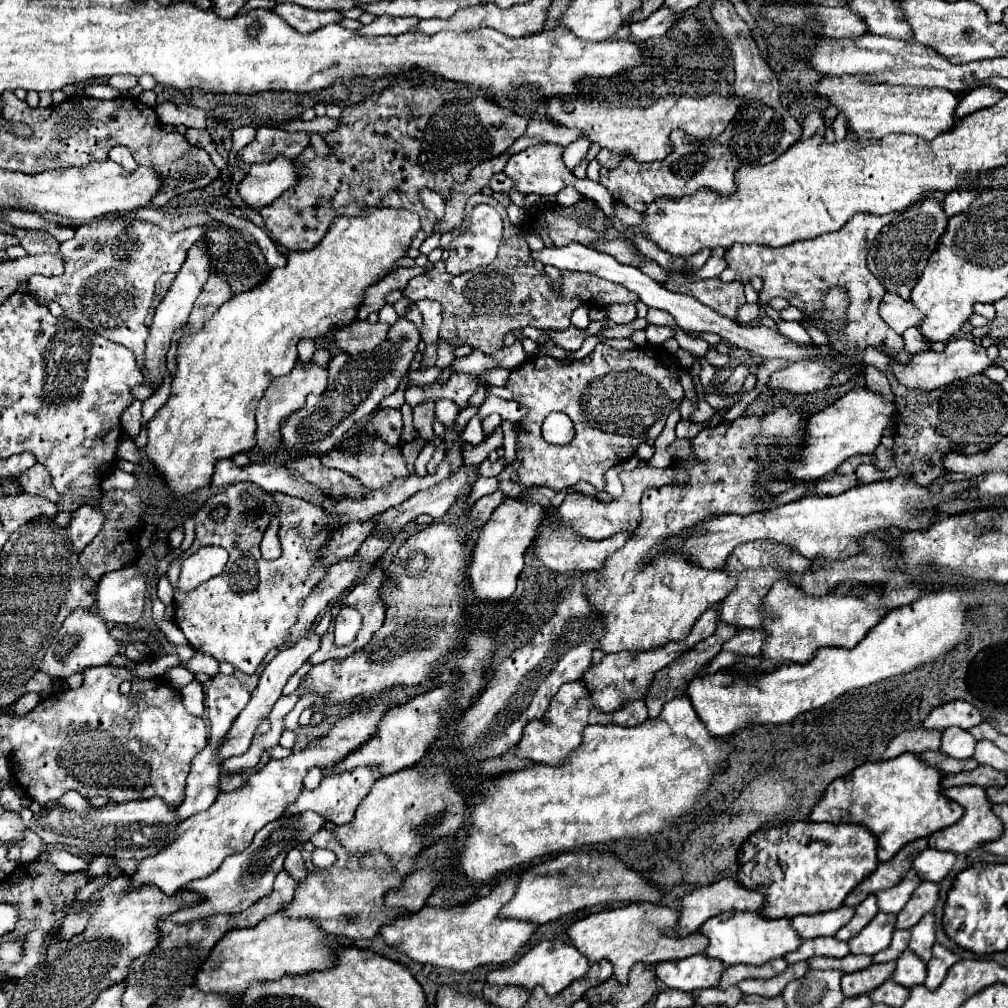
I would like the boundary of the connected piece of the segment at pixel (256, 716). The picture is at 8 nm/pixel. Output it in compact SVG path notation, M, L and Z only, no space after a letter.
M311 628L305 638L301 638L295 646L291 646L291 648L279 652L279 654L267 664L265 672L261 674L261 680L259 680L257 690L251 694L251 700L249 700L249 704L245 706L245 710L241 710L241 714L237 716L237 722L233 722L233 730L229 730L229 738L225 738L225 746L221 746L221 762L227 760L227 758L231 758L231 756L239 756L239 754L245 754L245 752L247 752L247 748L249 748L249 744L251 744L251 738L253 738L253 734L255 734L255 728L269 716L273 704L281 698L281 690L283 690L283 686L287 684L287 680L289 680L289 678L303 666L303 662L307 662L309 656L319 648L319 640L321 640L321 638L315 634L315 628Z

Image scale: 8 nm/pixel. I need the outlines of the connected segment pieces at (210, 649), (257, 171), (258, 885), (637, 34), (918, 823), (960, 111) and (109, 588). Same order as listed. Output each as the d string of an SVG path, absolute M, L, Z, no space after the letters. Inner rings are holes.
M251 482L233 484L221 494L211 496L195 514L193 546L183 556L179 556L183 560L203 546L223 546L229 552L229 562L219 576L203 582L193 592L175 590L173 620L183 630L183 634L195 650L207 652L219 662L229 662L245 674L255 674L257 666L263 662L267 652L283 644L285 636L289 634L289 628L295 624L301 600L307 598L311 588L327 572L327 568L321 566L317 556L319 548L331 534L327 530L327 524L331 520L329 514L305 500L289 498L287 494L273 494L273 502L277 500L281 508L279 542L283 552L277 560L263 560L259 544L263 532L269 526L269 516L253 514L251 518L251 512L257 512L257 508L263 506L269 498L271 494L267 494L265 498L261 494L261 488L253 486ZM221 504L229 508L223 520L205 518L205 510L213 510ZM301 572L303 582L291 582L297 580Z
M277 156L269 164L253 164L247 176L241 180L237 192L249 208L261 210L279 198L285 190L293 188L297 180L299 174L293 160Z
M305 812L301 816L279 818L275 822L269 822L263 830L259 830L255 834L253 842L247 846L245 852L225 858L223 864L219 866L219 870L215 870L211 876L189 882L183 890L197 894L199 902L195 906L181 908L171 916L165 916L165 920L171 920L175 924L189 924L193 920L207 918L213 914L239 914L239 912L247 910L259 898L269 894L269 890L273 890L273 880L281 872L287 852L299 844L305 844L315 832L319 832L323 828L323 824L325 824L325 818L319 814L313 814L313 812Z
M661 6L657 12L653 12L647 20L643 22L635 22L629 26L631 30L631 36L639 42L643 40L649 40L649 38L657 38L657 36L663 36L675 22L675 12L671 12L669 8Z
M901 754L891 760L867 762L847 778L833 780L813 806L807 820L829 824L861 824L877 838L879 862L891 860L907 842L955 824L963 816L957 802L941 796L941 772L929 768L915 754Z
M987 86L975 88L975 90L967 92L965 96L961 96L961 102L957 106L957 118L969 116L981 108L989 108L989 106L997 104L1001 98L1003 98L1003 92L999 92L995 88L987 88Z
M125 566L101 576L97 582L95 608L105 622L135 624L143 614L145 592L147 578L137 566Z

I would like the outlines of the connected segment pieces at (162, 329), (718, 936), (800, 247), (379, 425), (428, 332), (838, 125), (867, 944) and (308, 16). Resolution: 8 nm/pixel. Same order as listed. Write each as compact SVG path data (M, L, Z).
M197 240L195 246L189 250L187 260L183 262L181 270L177 272L177 278L173 282L173 286L169 288L169 292L165 294L165 298L161 300L161 304L157 306L153 324L149 328L149 338L147 338L147 350L145 350L145 370L149 370L149 374L153 374L153 378L157 378L157 382L163 382L169 372L165 366L165 356L171 344L171 338L175 334L175 330L179 330L181 326L187 324L191 308L195 298L199 296L199 292L203 290L205 280L209 278L209 254L207 254L207 244L205 240Z
M725 912L709 918L699 932L707 936L709 944L705 948L705 956L721 960L725 966L733 964L751 964L759 966L763 962L769 962L773 958L783 958L785 954L793 952L799 948L801 938L797 932L793 932L791 924L787 918L779 920L769 920L763 918L757 912Z
M855 214L841 230L833 234L821 234L811 240L795 242L783 248L759 246L759 244L733 244L731 252L725 252L727 266L735 270L735 280L741 284L751 282L755 276L763 280L765 290L759 294L759 304L767 304L771 298L781 296L791 306L799 308L805 314L815 314L823 308L823 296L831 286L841 286L849 292L849 324L845 332L829 332L831 336L831 350L865 350L865 348L879 348L887 346L893 352L903 350L903 338L895 334L879 316L879 302L885 294L881 282L869 272L867 268L867 252L879 234L879 230L889 224L897 214L887 216L873 216L873 214Z
M377 410L371 418L371 422L365 426L367 434L379 436L385 444L389 446L399 446L401 444L401 430L403 430L403 420L401 420L401 410Z
M421 300L421 302L417 302L417 308L423 314L421 338L427 344L421 366L435 366L435 360L437 360L437 332L439 332L439 324L441 324L441 306L433 300Z
M839 113L832 124L832 128L835 132L836 141L843 140L848 132L847 121L843 114Z
M877 912L877 916L855 936L849 940L851 954L877 954L885 950L891 942L895 930L895 916Z
M277 4L273 10L291 28L295 28L297 32L303 32L303 34L319 30L319 28L331 24L331 22L339 22L341 20L339 12L315 12L315 10L301 8L297 4Z

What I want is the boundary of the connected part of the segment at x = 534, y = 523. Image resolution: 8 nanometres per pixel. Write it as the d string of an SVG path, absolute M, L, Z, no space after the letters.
M507 498L491 514L489 522L479 530L477 544L473 548L473 560L467 566L469 582L479 602L505 602L515 592L517 576L523 570L523 554L533 544L537 528L543 520L543 506L529 500Z

